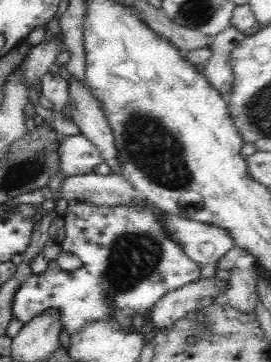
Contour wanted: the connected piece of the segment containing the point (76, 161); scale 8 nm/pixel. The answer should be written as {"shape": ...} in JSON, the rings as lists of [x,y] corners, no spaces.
{"shape":[[[81,134],[57,138],[59,148],[59,172],[64,177],[89,174],[99,163],[103,163],[93,143]]]}

